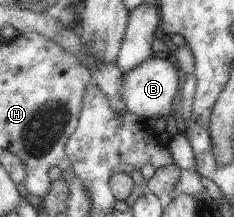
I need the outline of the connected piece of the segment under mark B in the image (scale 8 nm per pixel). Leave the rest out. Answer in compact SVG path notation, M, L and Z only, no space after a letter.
M155 54L148 57L144 63L136 65L130 73L122 74L122 101L126 105L127 111L138 114L139 118L145 123L149 119L159 118L163 115L170 115L172 110L172 101L176 99L180 91L178 83L178 73L170 65L170 61L156 57Z

